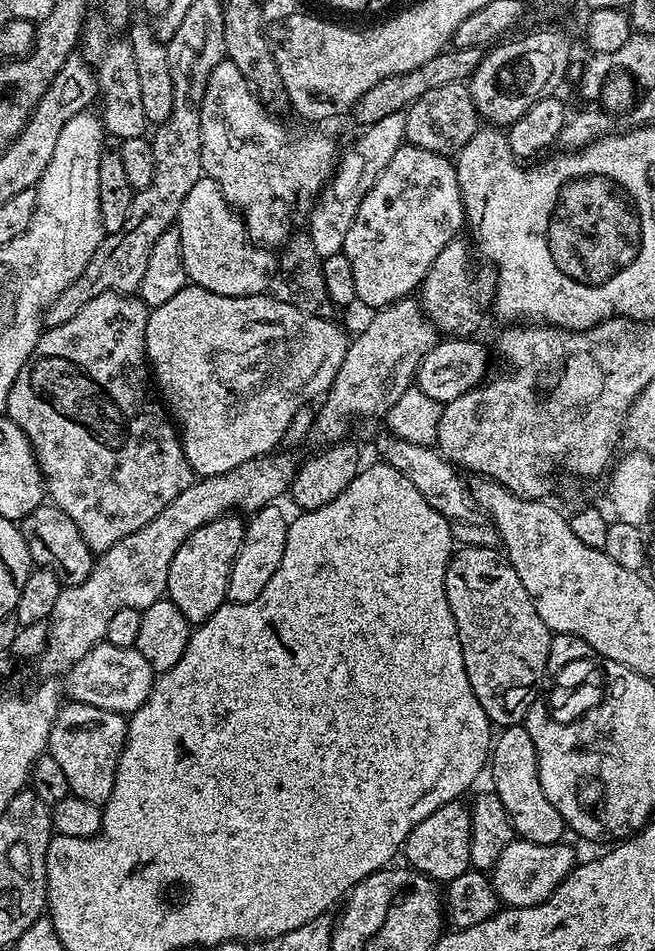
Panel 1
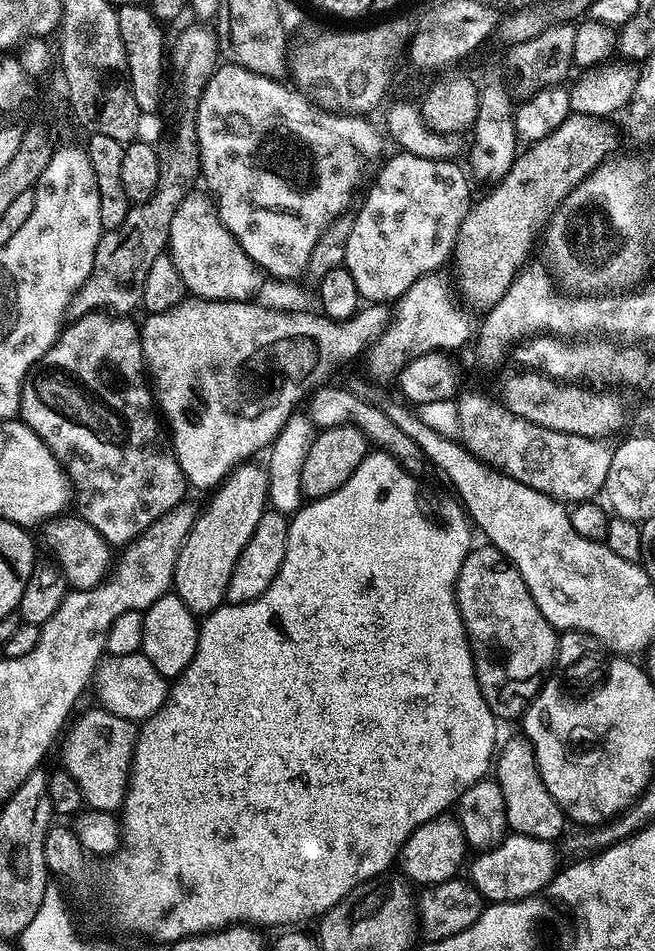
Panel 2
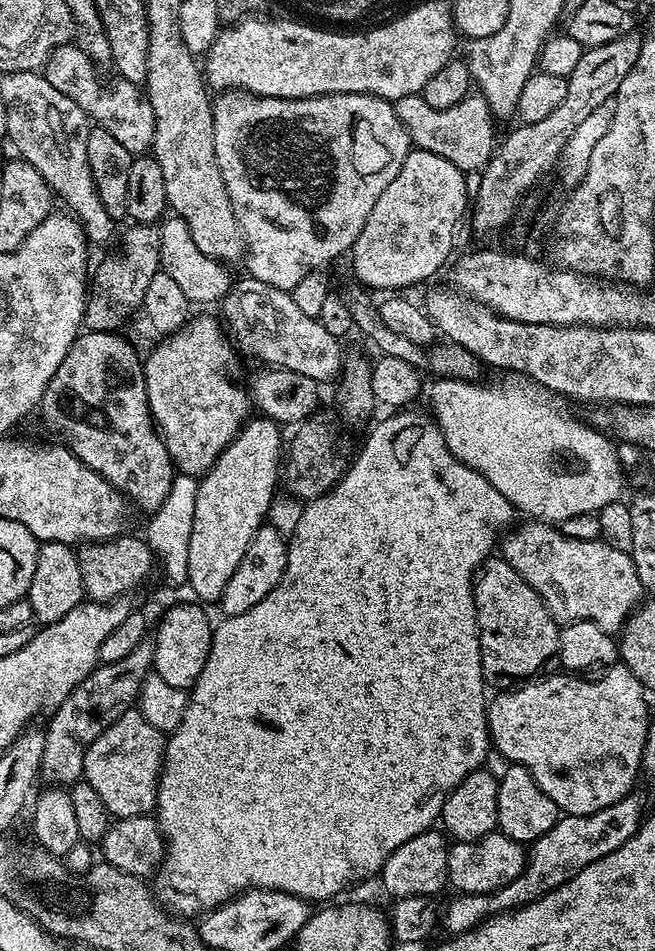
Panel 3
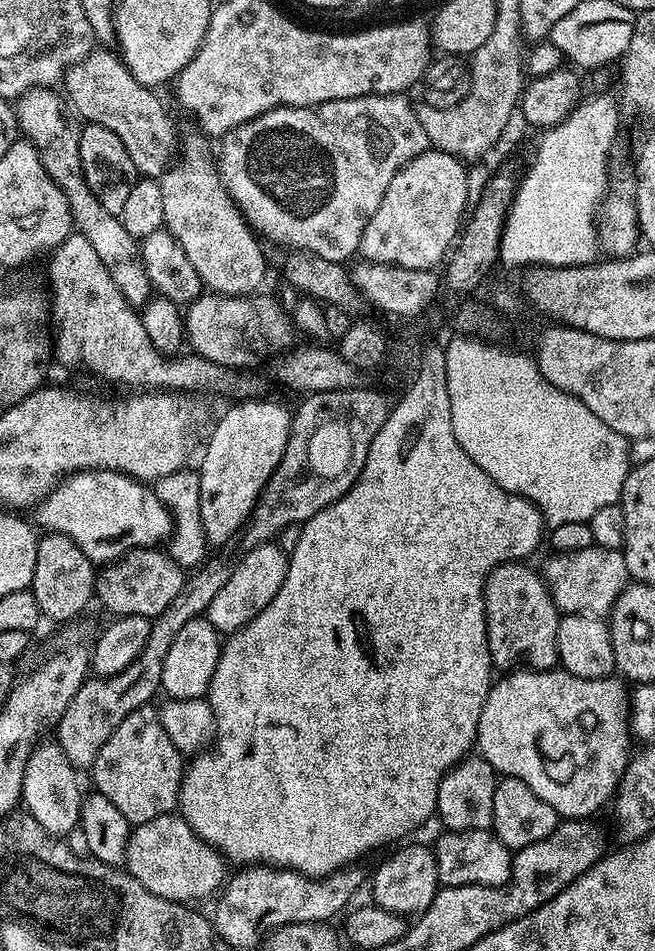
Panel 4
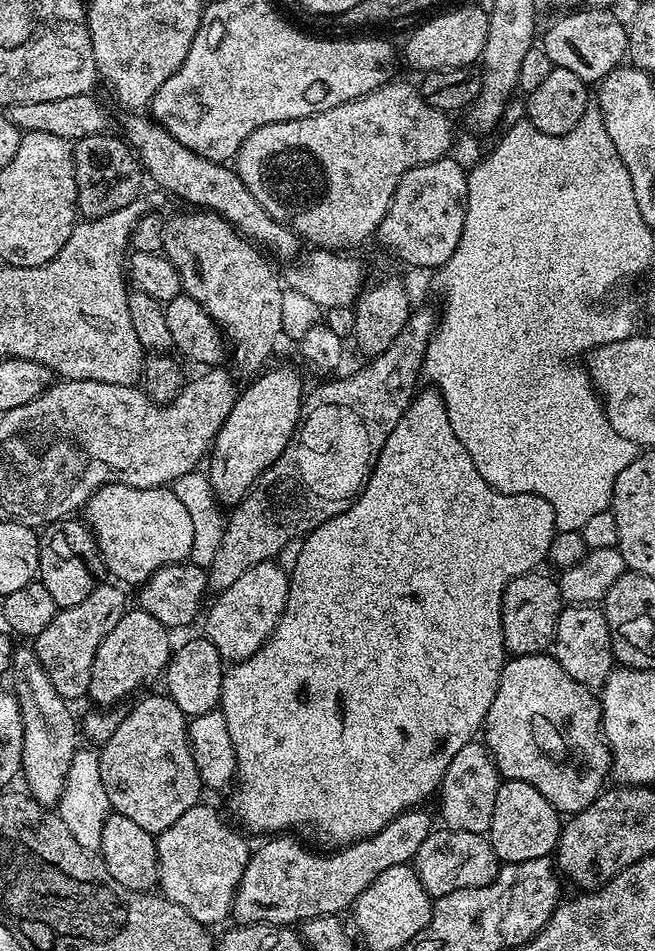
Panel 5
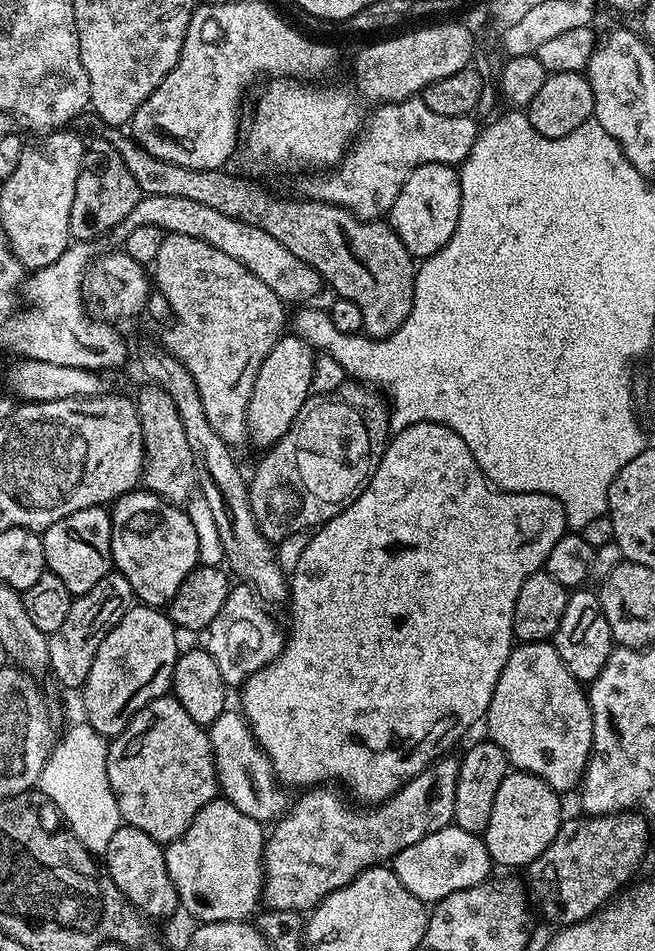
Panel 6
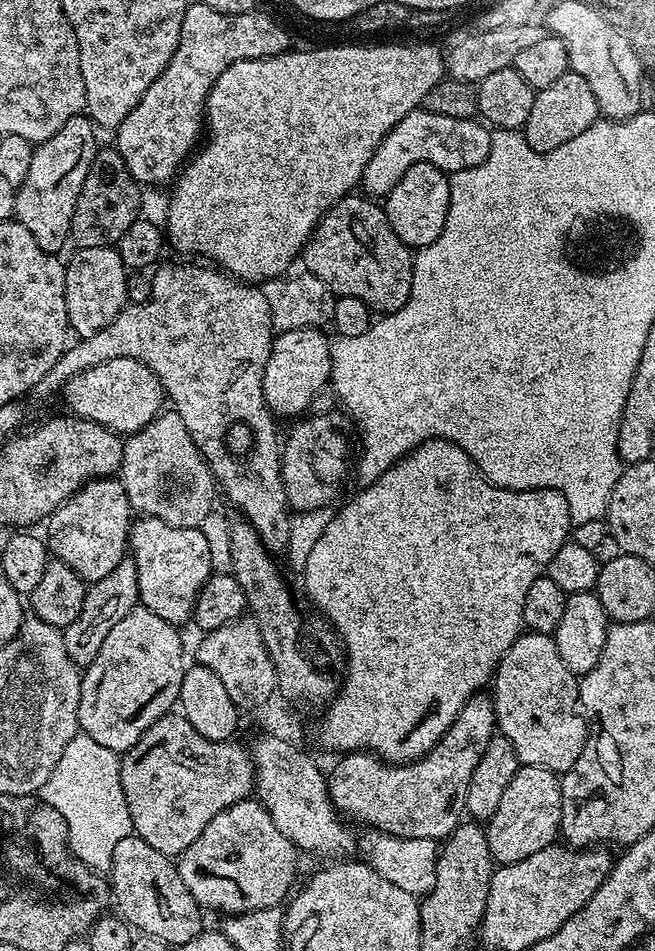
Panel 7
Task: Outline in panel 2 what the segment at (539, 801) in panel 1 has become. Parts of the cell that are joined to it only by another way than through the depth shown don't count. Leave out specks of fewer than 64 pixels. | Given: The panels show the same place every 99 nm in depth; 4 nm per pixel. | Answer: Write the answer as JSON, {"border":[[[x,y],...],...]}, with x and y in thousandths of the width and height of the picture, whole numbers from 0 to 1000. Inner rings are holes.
{"border":[[[792,777],[776,778],[771,782],[768,779],[766,785],[754,799],[754,819],[760,822],[760,826],[766,831],[766,839],[773,843],[773,860],[776,861],[777,872],[791,879],[808,879],[809,881],[844,885],[853,884],[853,879],[858,878],[856,880],[860,880],[863,878],[864,859],[861,853],[855,851],[852,843],[846,843],[840,831],[834,831],[834,822],[827,822],[827,814],[821,810],[821,801],[811,782],[806,781],[805,777]]]}

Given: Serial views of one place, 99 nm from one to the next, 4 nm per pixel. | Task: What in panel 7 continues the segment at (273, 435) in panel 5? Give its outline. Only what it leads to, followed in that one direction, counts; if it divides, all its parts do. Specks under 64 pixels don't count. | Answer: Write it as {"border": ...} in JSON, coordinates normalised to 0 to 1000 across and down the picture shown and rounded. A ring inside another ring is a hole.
{"border":[[[487,344],[437,347],[417,356],[400,397],[400,410],[403,424],[423,438],[456,438],[469,434],[469,429],[479,425],[485,413],[502,407],[507,397],[507,364],[502,354],[495,354],[492,350]]]}

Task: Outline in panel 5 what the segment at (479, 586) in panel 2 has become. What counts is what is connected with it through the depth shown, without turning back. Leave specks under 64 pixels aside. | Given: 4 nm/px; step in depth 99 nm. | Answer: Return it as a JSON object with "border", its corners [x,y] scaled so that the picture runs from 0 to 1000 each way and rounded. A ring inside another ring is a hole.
{"border":[[[814,599],[785,608],[766,625],[766,667],[771,682],[783,691],[821,690],[835,687],[849,672],[849,659],[858,632],[855,616],[847,609]]]}

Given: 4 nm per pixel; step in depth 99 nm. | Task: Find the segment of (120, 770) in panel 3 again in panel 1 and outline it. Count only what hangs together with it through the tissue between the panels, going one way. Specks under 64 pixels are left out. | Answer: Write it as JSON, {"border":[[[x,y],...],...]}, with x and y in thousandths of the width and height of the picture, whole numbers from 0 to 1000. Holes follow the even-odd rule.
{"border":[[[104,738],[93,743],[92,750],[82,755],[70,791],[101,813],[101,822],[108,836],[131,839],[131,843],[157,848],[165,844],[174,831],[180,801],[186,797],[194,775],[195,758],[185,750],[156,747],[136,740]]]}

